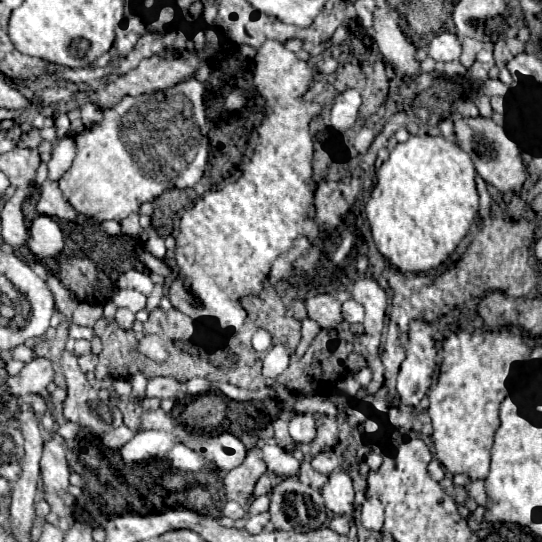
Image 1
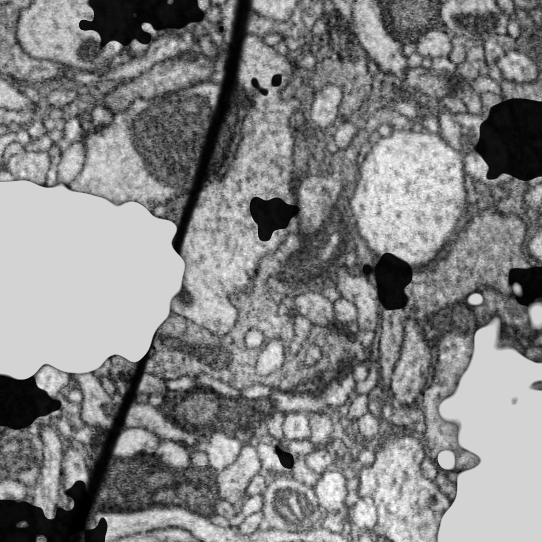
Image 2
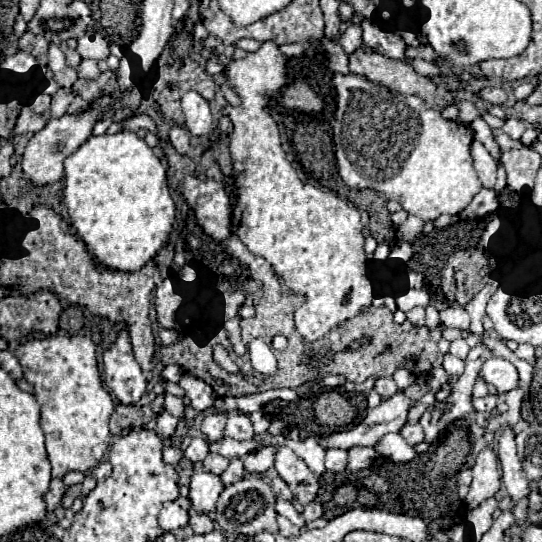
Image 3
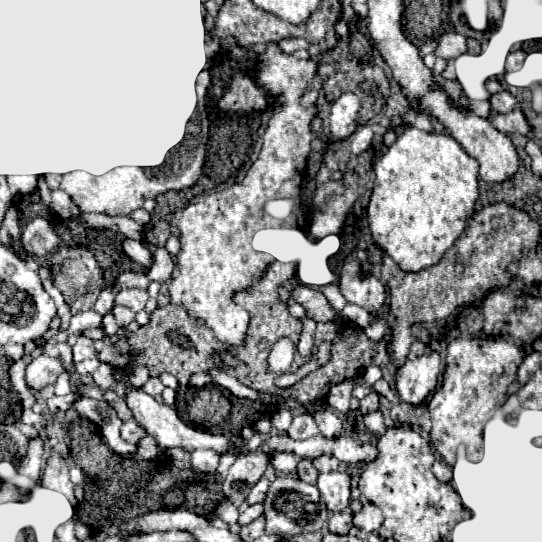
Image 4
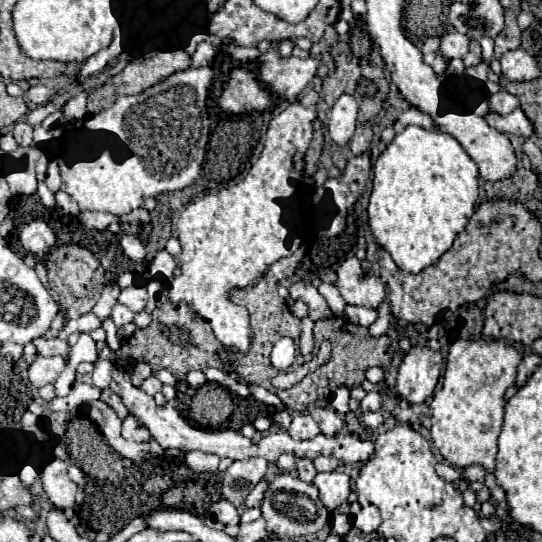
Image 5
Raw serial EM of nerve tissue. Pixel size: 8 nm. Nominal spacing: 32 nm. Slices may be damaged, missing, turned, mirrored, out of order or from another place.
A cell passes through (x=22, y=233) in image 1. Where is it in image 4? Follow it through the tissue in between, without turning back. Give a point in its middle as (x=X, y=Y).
(x=10, y=230)

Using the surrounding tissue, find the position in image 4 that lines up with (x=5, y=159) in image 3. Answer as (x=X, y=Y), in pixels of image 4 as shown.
(x=536, y=159)

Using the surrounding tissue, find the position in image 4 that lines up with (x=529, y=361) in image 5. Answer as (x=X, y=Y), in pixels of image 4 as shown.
(x=529, y=361)

